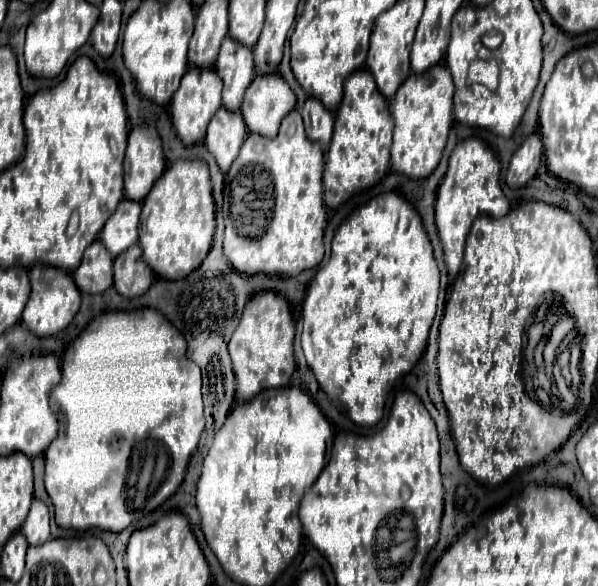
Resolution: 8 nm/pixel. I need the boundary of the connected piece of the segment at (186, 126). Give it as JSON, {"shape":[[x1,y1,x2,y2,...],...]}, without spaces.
{"shape":[[188,70,184,74,184,82,180,82,180,90,176,90,176,98,172,98,172,124,184,142,184,146,194,146,200,144,202,138,206,136,206,126,212,120,212,116,218,112,222,106,222,82,214,70]]}

